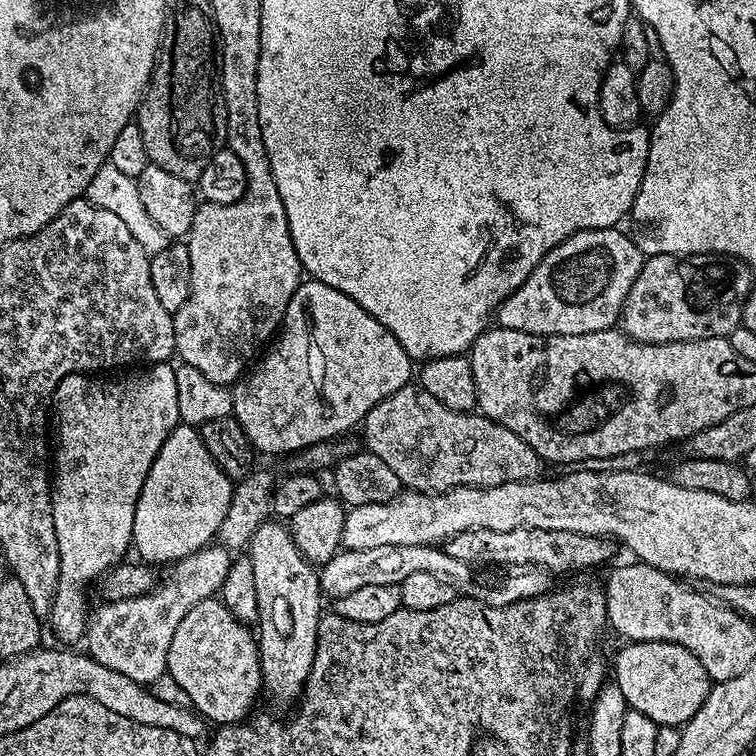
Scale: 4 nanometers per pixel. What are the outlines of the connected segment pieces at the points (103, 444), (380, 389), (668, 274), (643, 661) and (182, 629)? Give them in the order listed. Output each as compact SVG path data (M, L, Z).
M171 363L154 364L145 367L143 370L132 370L127 374L116 374L113 380L107 380L104 374L85 374L75 372L66 378L62 378L62 382L58 382L56 393L51 398L50 404L54 409L54 420L56 416L56 440L54 436L54 475L51 477L52 486L52 513L54 514L54 534L58 538L58 562L60 563L60 577L58 578L58 588L54 594L54 606L52 607L52 615L50 623L56 631L56 636L61 645L72 646L75 640L79 641L83 637L84 629L88 626L88 618L90 615L90 607L88 608L88 596L84 591L89 588L93 582L99 581L104 573L115 568L117 564L125 559L124 556L130 552L132 548L132 531L134 530L134 510L138 506L138 498L142 494L142 486L146 474L150 474L150 466L154 466L154 458L158 454L158 450L162 450L162 442L166 442L166 438L176 425L181 423L178 414L178 378L176 377L176 368Z
M311 278L294 290L294 298L290 298L290 306L286 306L284 322L274 343L264 361L256 369L253 367L238 384L238 419L257 453L295 454L328 440L333 434L348 434L378 402L402 390L414 376L412 357L402 350L402 342L398 342L378 318L366 314L366 310L362 310L354 298L342 294L342 290Z
M703 252L697 256L675 256L674 254L650 256L645 259L642 270L638 270L638 278L634 278L634 286L630 286L630 294L626 294L626 302L624 303L624 309L620 312L618 328L625 336L629 336L631 340L637 340L643 344L669 344L670 342L718 338L719 336L728 338L736 328L741 327L740 311L742 310L742 302L748 291L753 287L754 273L749 270L748 264L739 260L737 256L721 256L711 252Z
M638 641L625 643L625 648L616 656L614 682L622 690L629 708L646 714L657 726L670 724L683 726L706 702L708 691L713 686L702 662L685 646L674 642Z
M213 598L198 602L190 610L190 614L186 614L182 622L178 622L178 630L174 630L174 638L170 642L167 675L172 676L174 682L182 686L182 690L186 690L192 708L213 725L239 724L253 711L252 703L255 702L256 695L261 695L260 649L253 629L251 632L248 628L251 627L247 623L233 616L231 610L224 605L223 599Z

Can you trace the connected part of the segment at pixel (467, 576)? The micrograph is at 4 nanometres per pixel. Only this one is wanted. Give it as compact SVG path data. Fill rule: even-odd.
M429 544L418 546L374 546L373 549L354 550L343 549L330 560L321 565L320 588L331 599L345 597L351 591L358 590L361 586L394 585L406 580L407 575L425 571L437 576L443 583L449 583L457 595L474 598L479 595L480 584L474 574L475 569L464 562L453 558L444 552L443 547Z

